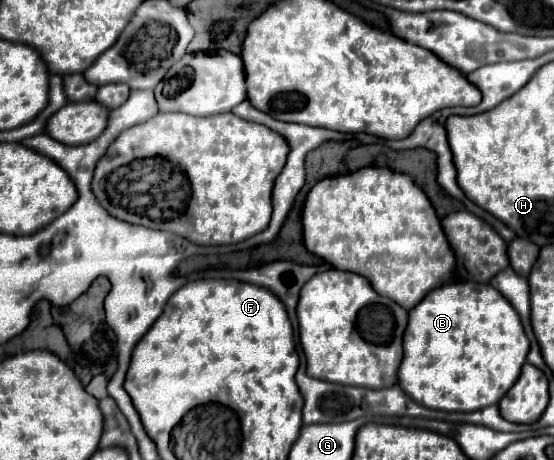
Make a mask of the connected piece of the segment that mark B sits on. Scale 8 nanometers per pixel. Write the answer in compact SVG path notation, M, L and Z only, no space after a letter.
M455 282L431 290L423 302L409 312L409 324L403 336L403 362L399 366L399 386L421 406L447 410L447 412L471 412L483 406L497 404L503 394L519 378L519 370L529 354L529 338L523 330L517 310L507 298L489 284Z

